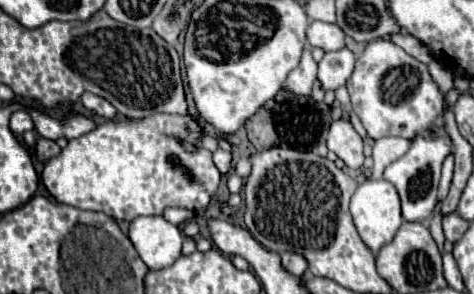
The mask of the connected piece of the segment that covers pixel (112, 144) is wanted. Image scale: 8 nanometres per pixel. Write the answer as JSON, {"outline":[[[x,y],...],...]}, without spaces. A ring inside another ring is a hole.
{"outline":[[[176,114],[106,122],[96,130],[70,140],[58,158],[48,160],[42,170],[42,182],[58,202],[80,210],[104,212],[114,220],[130,222],[138,216],[162,214],[168,206],[204,210],[218,190],[220,172],[214,166],[210,152],[198,148],[196,154],[188,154],[180,146],[180,140],[190,140],[198,146],[200,134],[196,122]],[[170,154],[176,154],[182,166],[192,170],[194,180],[186,176],[184,168],[172,168],[168,162]]]}

